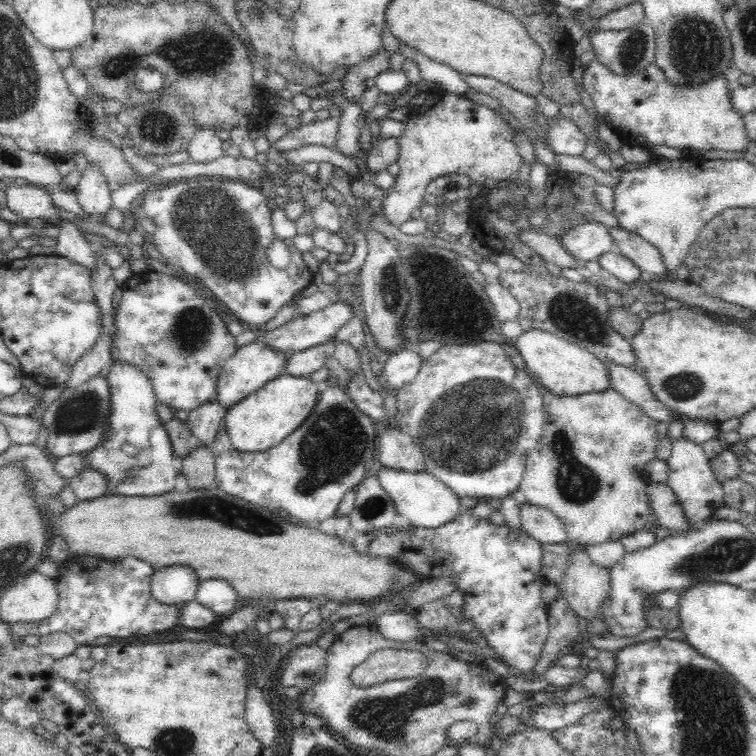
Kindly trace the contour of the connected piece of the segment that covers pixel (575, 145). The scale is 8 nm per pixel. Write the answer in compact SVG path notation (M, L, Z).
M559 114L548 120L546 135L556 155L584 157L587 146L586 135L569 118Z

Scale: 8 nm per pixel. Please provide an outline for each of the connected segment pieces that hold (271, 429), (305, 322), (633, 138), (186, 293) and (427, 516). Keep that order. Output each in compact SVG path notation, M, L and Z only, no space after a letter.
M285 372L242 400L227 406L222 423L232 448L245 453L258 452L282 442L312 410L320 387L308 376L296 377Z
M339 300L318 312L298 316L267 332L264 343L285 352L286 355L326 342L357 313L352 305Z
M596 58L584 67L583 82L595 104L595 110L599 116L606 119L606 123L612 125L614 130L624 141L624 146L642 146L648 149L651 144L665 144L676 147L688 153L700 150L722 150L732 152L744 152L749 148L742 116L733 111L730 106L727 82L725 76L714 78L712 81L696 87L672 87L664 73L650 64L647 70L641 74L628 77L620 77L602 66Z
M142 271L133 273L124 284L124 293L118 308L114 309L115 329L111 334L109 353L111 362L124 362L135 366L148 377L160 403L172 406L177 411L191 411L203 402L212 399L217 392L218 378L226 361L239 347L236 339L212 306L196 294L195 285L184 283L170 272Z
M377 465L373 471L380 487L390 496L398 515L410 521L411 527L436 528L452 522L460 512L460 500L450 488L428 471L410 472Z

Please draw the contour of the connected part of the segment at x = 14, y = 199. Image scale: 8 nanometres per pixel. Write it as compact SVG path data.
M10 183L5 189L7 205L24 220L36 220L51 213L53 205L50 193L40 185Z

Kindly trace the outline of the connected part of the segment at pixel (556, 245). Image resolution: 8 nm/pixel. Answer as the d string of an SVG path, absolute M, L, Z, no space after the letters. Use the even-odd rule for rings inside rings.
M530 228L521 230L517 234L518 240L522 241L528 248L531 248L531 252L540 254L542 256L549 257L550 260L560 268L570 268L576 264L577 258L568 254L560 242L557 241L557 237L551 237L546 233L538 230L538 228Z

